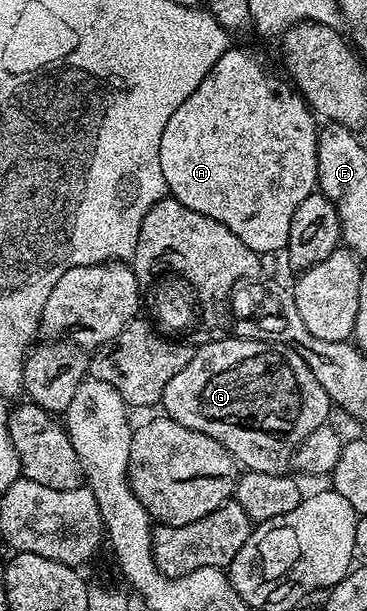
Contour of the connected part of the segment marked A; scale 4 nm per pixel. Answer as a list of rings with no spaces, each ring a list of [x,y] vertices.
[[[230,49],[226,53],[222,53],[222,57],[218,57],[218,61],[212,66],[210,73],[206,73],[206,77],[202,77],[198,89],[194,89],[194,93],[190,93],[190,97],[186,97],[186,101],[182,101],[182,105],[178,105],[178,109],[174,109],[174,117],[170,117],[170,121],[166,121],[166,129],[162,129],[160,164],[162,165],[162,177],[166,177],[167,194],[171,198],[177,199],[182,205],[186,205],[186,209],[194,209],[198,213],[226,225],[226,229],[230,229],[230,233],[234,233],[250,250],[257,253],[280,253],[287,248],[290,237],[290,221],[294,221],[294,209],[298,209],[298,205],[302,205],[302,201],[306,201],[306,197],[310,197],[318,187],[316,182],[318,119],[303,98],[294,93],[291,86],[288,87],[280,87],[279,81],[250,52]]]

